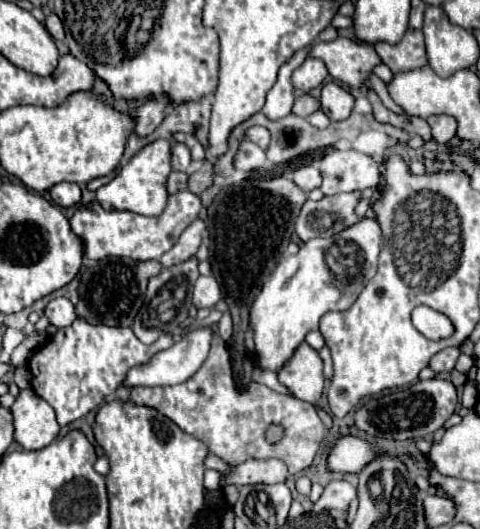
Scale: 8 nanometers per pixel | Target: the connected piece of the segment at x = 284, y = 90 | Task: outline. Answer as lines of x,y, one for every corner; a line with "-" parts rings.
312,45
300,49
286,65
280,67
278,71
278,81
274,83
274,87
268,91
266,95
266,105
262,109
262,113
272,119
272,121
278,121
282,117
286,117
290,111
292,111
292,105
294,105
294,87
290,83
290,75
292,71
308,57
308,53
312,51

